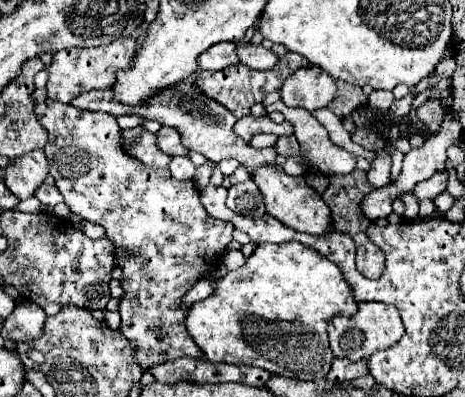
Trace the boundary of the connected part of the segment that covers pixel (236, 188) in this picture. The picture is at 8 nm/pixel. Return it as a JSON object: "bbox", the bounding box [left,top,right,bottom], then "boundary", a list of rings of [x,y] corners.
{"bbox":[226,179,266,219],"boundary":[[[252,179],[230,187],[230,189],[228,189],[226,205],[228,205],[234,213],[244,215],[244,217],[250,217],[250,219],[262,217],[262,215],[266,213],[262,193],[260,193],[260,189],[256,187],[256,183],[254,183]]]}

